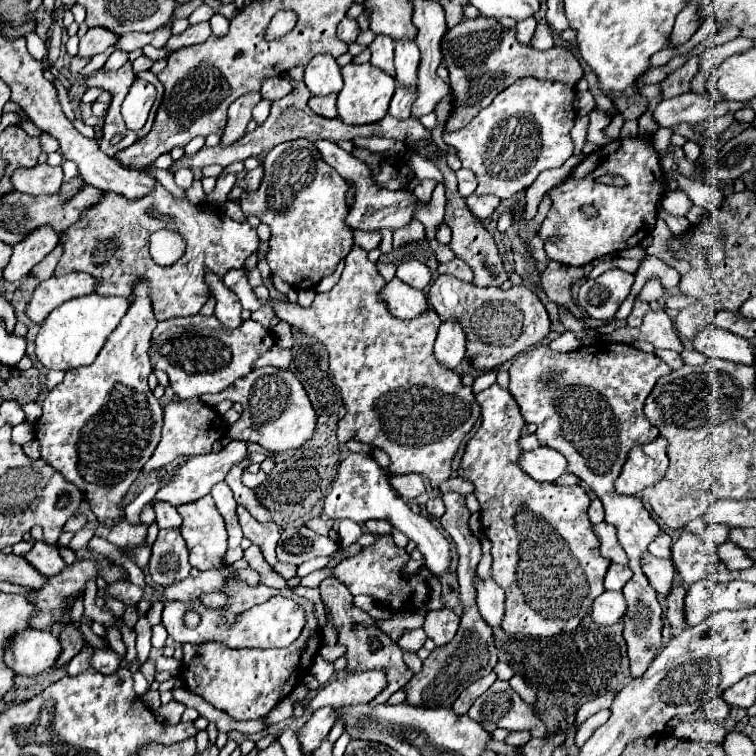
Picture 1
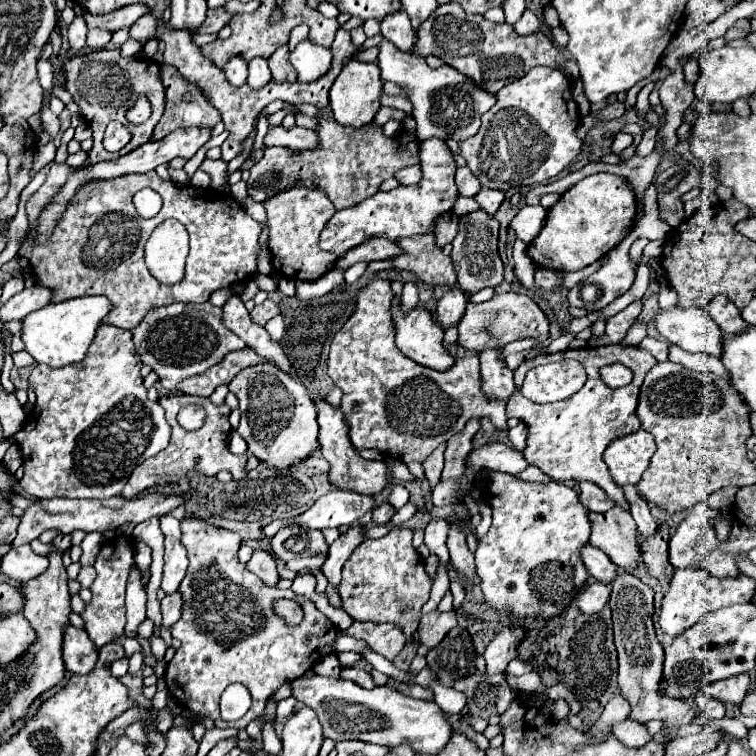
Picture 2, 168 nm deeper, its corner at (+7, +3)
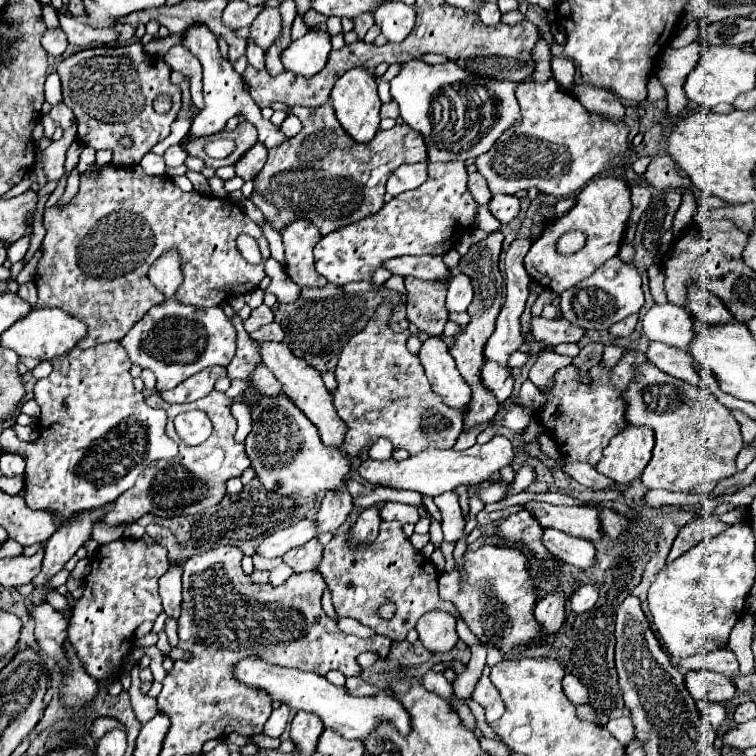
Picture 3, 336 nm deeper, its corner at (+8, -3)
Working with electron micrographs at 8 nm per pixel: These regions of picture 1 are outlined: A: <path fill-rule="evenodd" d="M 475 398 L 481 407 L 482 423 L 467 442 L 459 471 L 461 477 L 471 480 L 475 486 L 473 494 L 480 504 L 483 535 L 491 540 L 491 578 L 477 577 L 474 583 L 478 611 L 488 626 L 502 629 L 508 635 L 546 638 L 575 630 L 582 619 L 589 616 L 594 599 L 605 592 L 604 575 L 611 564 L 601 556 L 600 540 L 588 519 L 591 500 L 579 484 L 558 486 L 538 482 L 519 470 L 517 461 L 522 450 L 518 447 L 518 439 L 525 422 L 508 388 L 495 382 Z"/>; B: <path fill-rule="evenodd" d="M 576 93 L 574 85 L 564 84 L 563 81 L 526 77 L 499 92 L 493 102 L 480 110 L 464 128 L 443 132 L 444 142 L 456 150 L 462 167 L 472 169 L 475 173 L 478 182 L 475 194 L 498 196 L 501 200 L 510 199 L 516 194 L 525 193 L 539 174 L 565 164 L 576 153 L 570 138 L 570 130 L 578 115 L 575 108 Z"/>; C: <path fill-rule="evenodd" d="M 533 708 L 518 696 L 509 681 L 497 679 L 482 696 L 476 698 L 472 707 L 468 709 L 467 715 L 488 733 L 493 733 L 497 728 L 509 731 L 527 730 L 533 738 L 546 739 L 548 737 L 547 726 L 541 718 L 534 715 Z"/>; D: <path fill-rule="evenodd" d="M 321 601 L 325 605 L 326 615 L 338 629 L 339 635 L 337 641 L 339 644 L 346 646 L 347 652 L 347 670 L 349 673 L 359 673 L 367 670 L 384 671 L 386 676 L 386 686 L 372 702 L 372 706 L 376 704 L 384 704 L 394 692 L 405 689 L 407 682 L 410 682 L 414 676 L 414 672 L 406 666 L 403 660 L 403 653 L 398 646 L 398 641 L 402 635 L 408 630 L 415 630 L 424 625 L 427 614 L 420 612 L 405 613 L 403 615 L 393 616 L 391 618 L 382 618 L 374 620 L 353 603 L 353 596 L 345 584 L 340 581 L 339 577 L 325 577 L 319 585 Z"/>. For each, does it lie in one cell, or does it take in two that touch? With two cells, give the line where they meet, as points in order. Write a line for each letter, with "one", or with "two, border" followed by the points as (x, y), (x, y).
A: two, border (491, 576), (504, 592), (503, 615), (498, 627)
B: one
C: one
D: two, border (375, 620), (376, 626), (396, 643)

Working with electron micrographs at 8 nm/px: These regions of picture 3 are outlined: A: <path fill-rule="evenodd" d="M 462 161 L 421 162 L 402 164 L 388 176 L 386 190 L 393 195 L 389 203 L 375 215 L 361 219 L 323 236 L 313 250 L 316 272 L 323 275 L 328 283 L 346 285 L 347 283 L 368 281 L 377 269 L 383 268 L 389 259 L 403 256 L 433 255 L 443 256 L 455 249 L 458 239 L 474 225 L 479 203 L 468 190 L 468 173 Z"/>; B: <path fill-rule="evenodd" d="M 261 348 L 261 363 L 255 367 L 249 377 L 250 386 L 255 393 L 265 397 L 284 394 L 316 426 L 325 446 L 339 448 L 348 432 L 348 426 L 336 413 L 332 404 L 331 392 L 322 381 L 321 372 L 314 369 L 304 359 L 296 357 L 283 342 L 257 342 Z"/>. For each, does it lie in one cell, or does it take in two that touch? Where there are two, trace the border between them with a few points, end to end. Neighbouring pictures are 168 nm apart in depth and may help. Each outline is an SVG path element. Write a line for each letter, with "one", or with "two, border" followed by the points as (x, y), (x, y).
A: two, border (429, 163), (426, 166), (426, 177), (417, 187), (405, 190), (394, 196)
B: two, border (261, 362), (280, 383), (282, 393)

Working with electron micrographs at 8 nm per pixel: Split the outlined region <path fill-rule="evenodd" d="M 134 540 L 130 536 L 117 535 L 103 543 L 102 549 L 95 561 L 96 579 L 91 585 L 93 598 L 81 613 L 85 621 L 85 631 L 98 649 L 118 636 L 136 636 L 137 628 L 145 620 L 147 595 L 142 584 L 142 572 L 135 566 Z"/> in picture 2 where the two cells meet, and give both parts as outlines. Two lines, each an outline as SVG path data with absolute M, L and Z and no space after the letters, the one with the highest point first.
M117 535L103 543L102 549L97 560L95 561L96 579L91 585L91 594L93 598L87 607L81 613L82 619L85 621L85 631L88 637L98 649L101 650L103 645L107 645L114 638L124 635L124 627L126 624L126 583L130 568L136 563L134 561L134 540L130 536Z
M132 566L126 583L126 624L124 635L136 636L137 628L145 620L147 595L142 584L142 572L137 566Z

